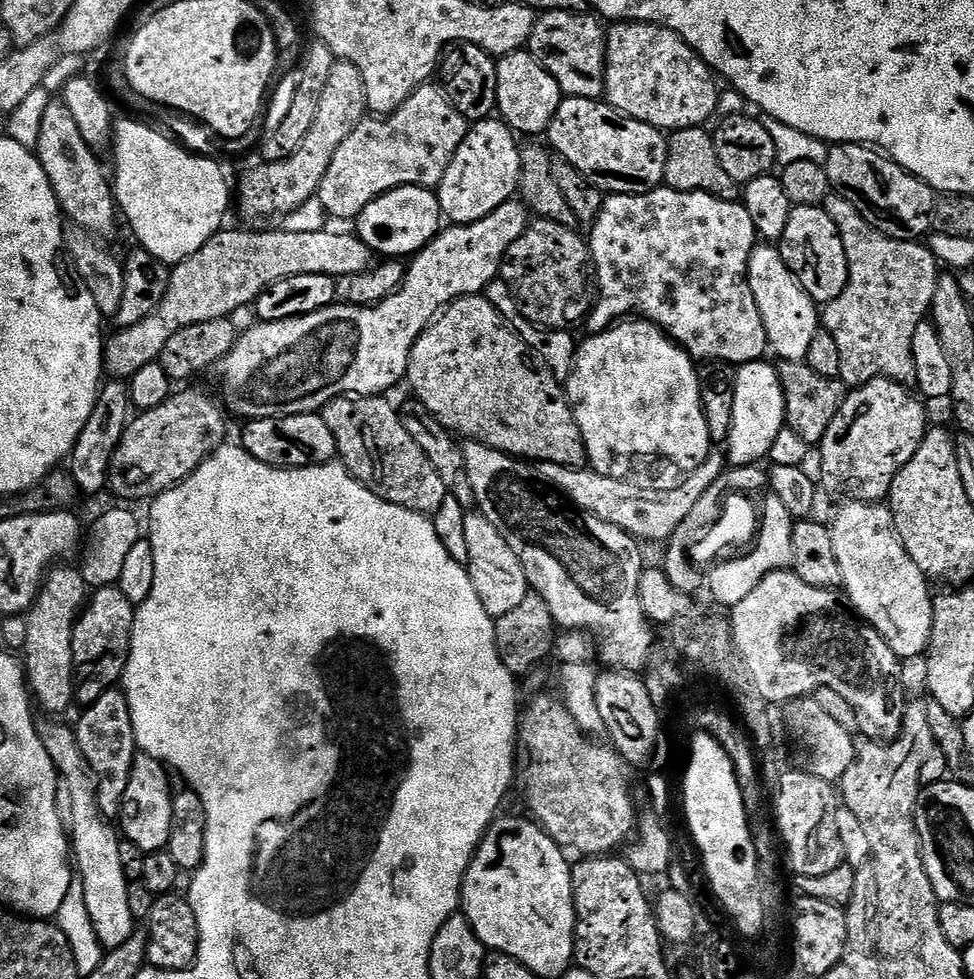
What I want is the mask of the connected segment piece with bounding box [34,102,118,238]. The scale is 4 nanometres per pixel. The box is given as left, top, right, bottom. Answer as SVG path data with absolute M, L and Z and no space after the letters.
M49 102L46 106L46 114L42 117L42 126L38 130L38 142L34 149L34 155L40 159L42 170L46 170L46 178L50 178L50 186L54 186L54 194L60 203L60 211L71 223L82 226L93 236L101 238L107 237L107 232L112 232L116 228L116 216L118 220L118 205L114 195L114 184L104 173L104 168L100 165L97 153L82 138L82 133L78 131L78 125L74 123L74 117L70 110L62 102Z

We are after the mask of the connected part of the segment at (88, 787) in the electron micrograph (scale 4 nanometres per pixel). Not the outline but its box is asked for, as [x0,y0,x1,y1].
[38,724,138,950]

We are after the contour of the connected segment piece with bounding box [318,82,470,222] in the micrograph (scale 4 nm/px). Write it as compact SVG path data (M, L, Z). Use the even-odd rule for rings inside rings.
M439 83L421 84L398 110L383 118L365 118L338 146L318 198L325 213L336 220L355 221L374 198L395 188L418 186L435 189L442 182L458 146L466 138L470 121L446 98Z

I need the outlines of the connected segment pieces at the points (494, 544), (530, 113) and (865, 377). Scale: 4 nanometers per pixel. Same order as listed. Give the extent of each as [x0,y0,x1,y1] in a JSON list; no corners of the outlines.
[[464,510,530,617],[496,50,562,138],[822,194,938,389]]

